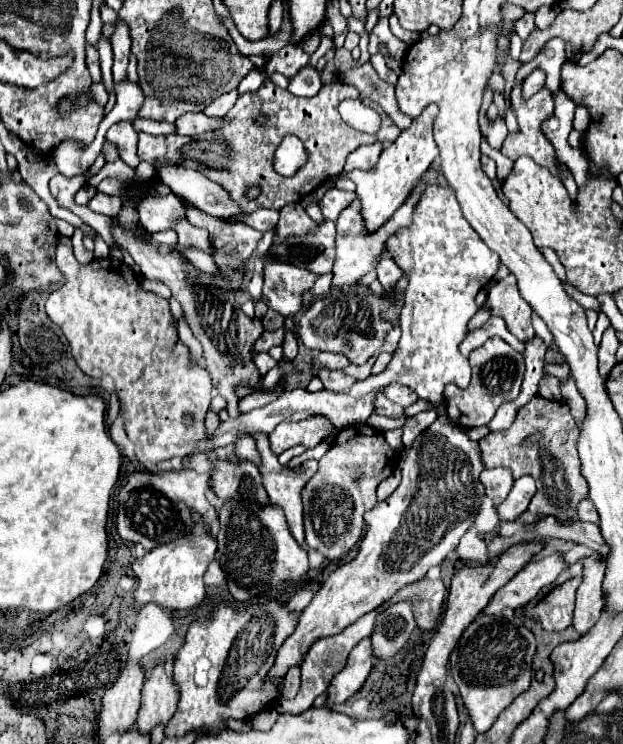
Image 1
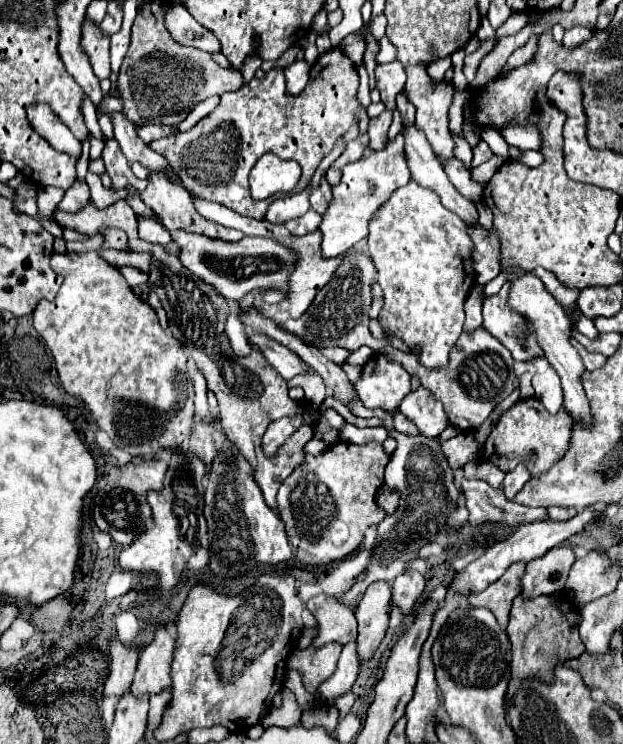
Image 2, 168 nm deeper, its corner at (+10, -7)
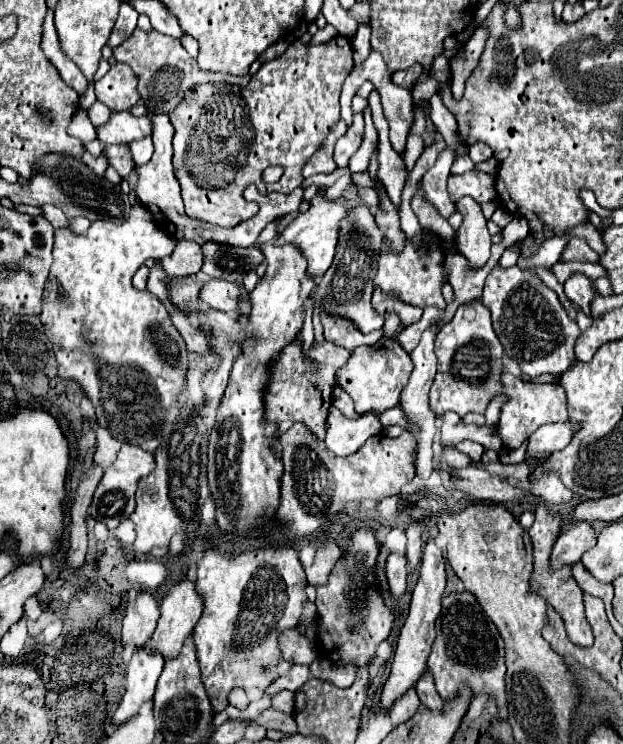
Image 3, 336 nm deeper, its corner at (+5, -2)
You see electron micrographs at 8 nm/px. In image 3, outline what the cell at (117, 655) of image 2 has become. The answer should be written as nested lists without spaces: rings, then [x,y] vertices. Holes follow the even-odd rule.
[[[141,590],[135,600],[125,608],[123,618],[123,644],[125,646],[143,646],[159,620],[159,602],[153,594]]]

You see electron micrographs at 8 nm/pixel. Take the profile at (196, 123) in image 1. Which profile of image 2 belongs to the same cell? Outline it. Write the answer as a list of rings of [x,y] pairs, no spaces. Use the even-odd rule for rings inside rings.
[[[142,125],[142,127],[138,127],[138,135],[146,143],[150,143],[154,139],[170,137],[170,133],[178,133],[178,127],[174,127],[174,125]]]

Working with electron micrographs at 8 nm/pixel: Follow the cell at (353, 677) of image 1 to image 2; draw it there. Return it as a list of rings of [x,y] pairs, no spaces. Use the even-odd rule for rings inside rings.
[[[386,581],[372,583],[364,593],[358,609],[358,659],[360,665],[370,661],[374,651],[380,647],[386,629],[388,629],[388,613],[390,613],[390,591],[392,587]]]

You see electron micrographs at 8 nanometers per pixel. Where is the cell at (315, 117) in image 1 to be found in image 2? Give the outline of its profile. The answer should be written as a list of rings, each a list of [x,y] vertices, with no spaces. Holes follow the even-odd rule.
[[[332,47],[312,65],[310,81],[298,97],[286,95],[284,71],[274,67],[266,73],[266,79],[252,79],[242,89],[224,93],[220,97],[220,105],[190,131],[158,139],[150,143],[150,149],[168,159],[182,183],[194,195],[218,201],[246,217],[264,219],[268,207],[276,199],[286,197],[286,193],[278,193],[262,201],[252,199],[248,173],[254,163],[266,151],[272,151],[282,159],[298,161],[302,177],[294,193],[300,193],[308,185],[320,161],[334,149],[336,139],[340,139],[354,123],[358,123],[360,133],[368,131],[370,117],[366,107],[360,105],[356,93],[358,73],[352,61],[340,47]]]

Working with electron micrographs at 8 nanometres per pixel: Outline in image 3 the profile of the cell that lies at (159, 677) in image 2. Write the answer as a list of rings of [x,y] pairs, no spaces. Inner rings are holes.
[[[183,576],[173,584],[169,594],[161,602],[161,618],[149,640],[163,658],[173,658],[179,654],[185,638],[193,632],[197,620],[203,612],[203,598],[195,588],[195,580]]]

